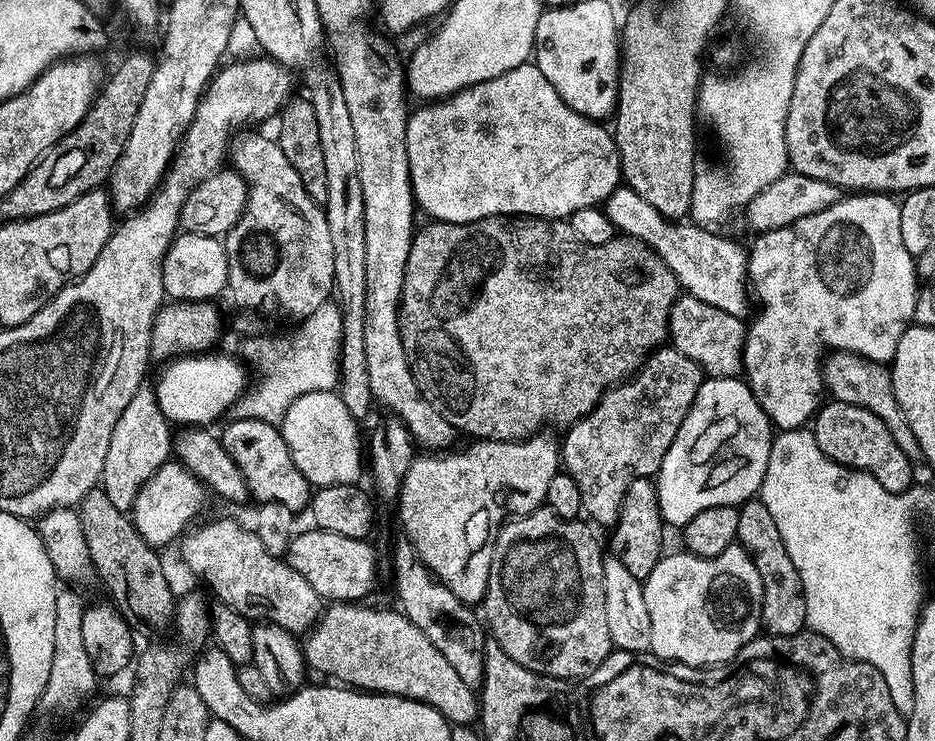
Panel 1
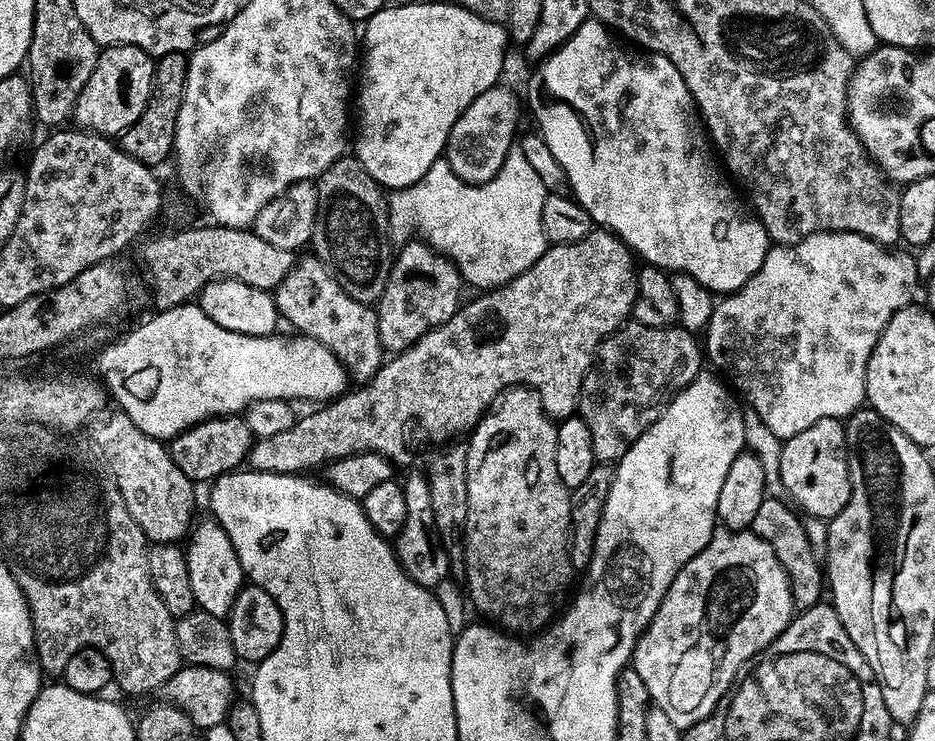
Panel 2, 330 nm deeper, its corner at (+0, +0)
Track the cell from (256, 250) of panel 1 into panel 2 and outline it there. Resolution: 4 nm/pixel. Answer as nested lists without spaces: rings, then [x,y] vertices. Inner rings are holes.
[[[301,255],[293,263],[286,278],[274,290],[276,310],[293,324],[297,333],[314,338],[331,350],[335,356],[340,352],[352,352],[356,348],[356,300],[342,290],[342,286],[315,255]]]

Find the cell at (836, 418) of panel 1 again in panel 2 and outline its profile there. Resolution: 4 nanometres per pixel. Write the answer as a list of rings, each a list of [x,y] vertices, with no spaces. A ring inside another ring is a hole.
[[[822,418],[814,426],[806,426],[802,434],[783,441],[780,449],[780,487],[789,492],[791,503],[809,517],[829,521],[838,515],[852,493],[848,473],[848,447],[844,424],[834,418]]]

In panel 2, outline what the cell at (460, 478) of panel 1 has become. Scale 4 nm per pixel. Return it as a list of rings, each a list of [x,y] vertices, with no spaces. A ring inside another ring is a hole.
[[[607,230],[601,231],[599,235],[593,234],[582,238],[578,242],[569,244],[553,244],[548,246],[545,252],[529,269],[526,269],[518,277],[514,277],[503,287],[493,288],[485,291],[477,300],[461,303],[456,309],[455,314],[438,325],[431,328],[425,336],[418,342],[414,342],[405,352],[395,353],[387,362],[380,365],[380,369],[367,381],[357,392],[353,390],[345,391],[336,397],[335,400],[325,403],[317,412],[312,412],[309,416],[301,415],[290,430],[282,430],[282,434],[270,434],[269,436],[259,437],[248,449],[246,464],[253,472],[286,472],[289,474],[300,474],[304,468],[312,468],[315,464],[321,466],[329,462],[349,456],[355,452],[381,452],[387,460],[399,462],[408,456],[404,449],[404,436],[429,436],[432,440],[444,440],[447,436],[452,436],[455,432],[467,433],[476,427],[481,416],[496,403],[497,396],[506,388],[513,386],[527,386],[533,388],[540,396],[542,406],[553,418],[563,418],[571,416],[577,411],[580,403],[580,391],[584,375],[588,373],[588,367],[592,365],[592,360],[596,357],[596,351],[607,336],[612,335],[621,324],[625,323],[632,315],[632,307],[636,301],[636,274],[638,271],[637,261],[634,259],[634,253],[626,244],[620,243],[619,238],[614,233]]]

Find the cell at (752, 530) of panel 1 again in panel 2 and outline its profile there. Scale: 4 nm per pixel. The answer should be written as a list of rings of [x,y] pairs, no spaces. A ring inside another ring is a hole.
[[[765,498],[752,523],[751,532],[755,536],[761,536],[778,558],[784,572],[790,582],[792,602],[797,609],[813,608],[821,603],[826,592],[826,572],[822,567],[822,560],[818,557],[818,549],[810,542],[810,538],[804,529],[804,520],[801,513],[791,503],[776,500],[780,498]]]

